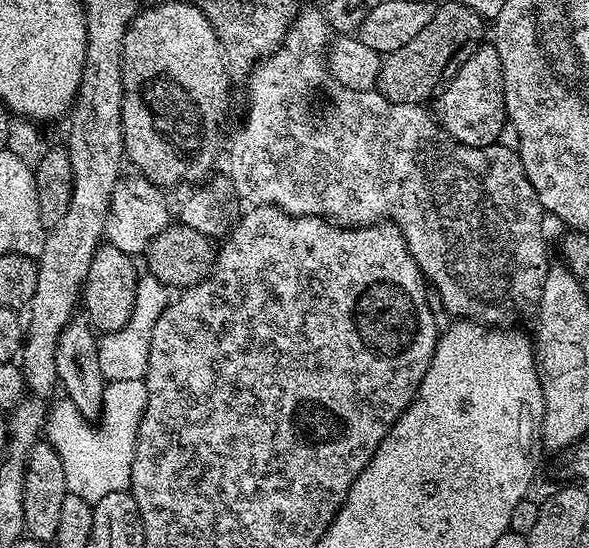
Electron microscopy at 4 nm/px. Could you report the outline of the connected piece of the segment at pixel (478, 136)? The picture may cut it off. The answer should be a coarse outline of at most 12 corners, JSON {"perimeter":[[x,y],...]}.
{"perimeter":[[482,44],[447,79],[436,121],[455,142],[499,143],[502,60]]}

